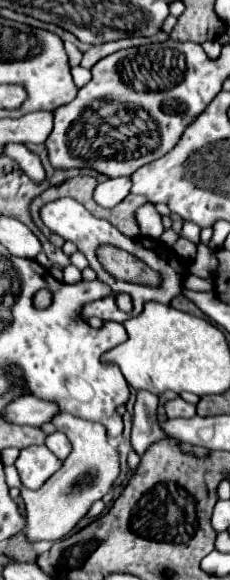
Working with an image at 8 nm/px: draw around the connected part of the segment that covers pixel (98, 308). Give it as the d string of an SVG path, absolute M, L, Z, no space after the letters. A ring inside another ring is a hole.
M105 296L101 300L93 300L91 304L85 304L79 318L83 322L89 322L89 318L93 318L93 316L97 316L97 318L101 318L105 322L109 322L109 320L113 320L113 322L125 322L125 320L129 320L129 314L125 314L125 312L121 312L117 308L113 296Z

